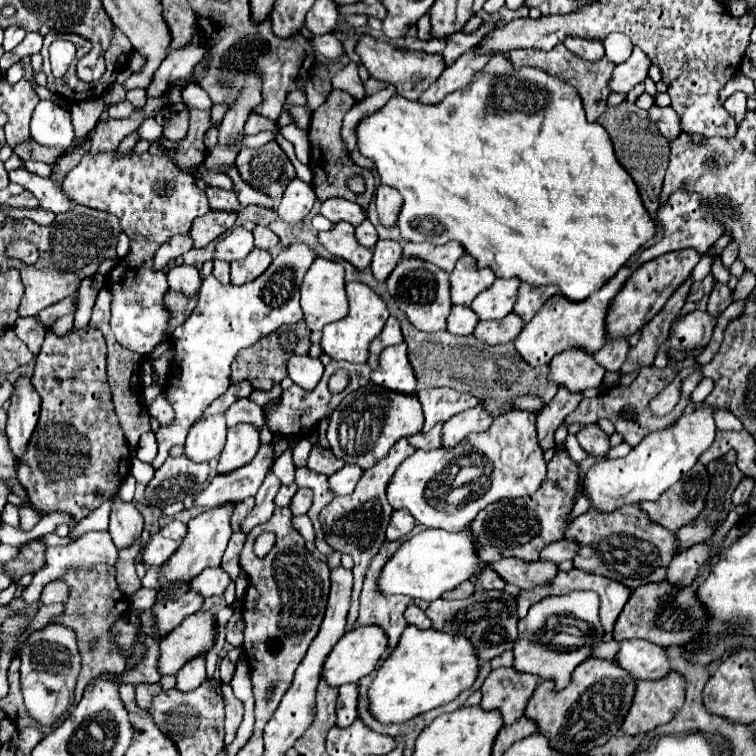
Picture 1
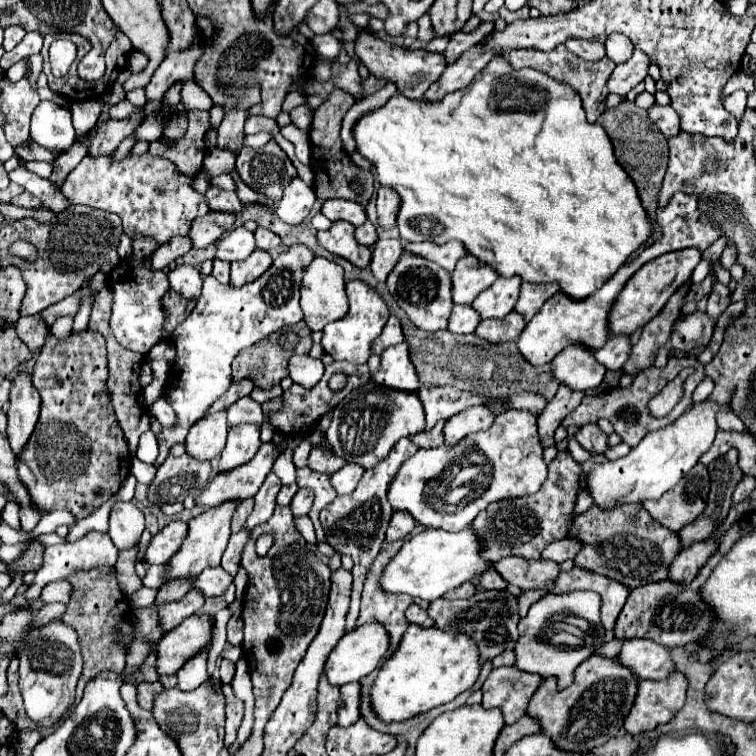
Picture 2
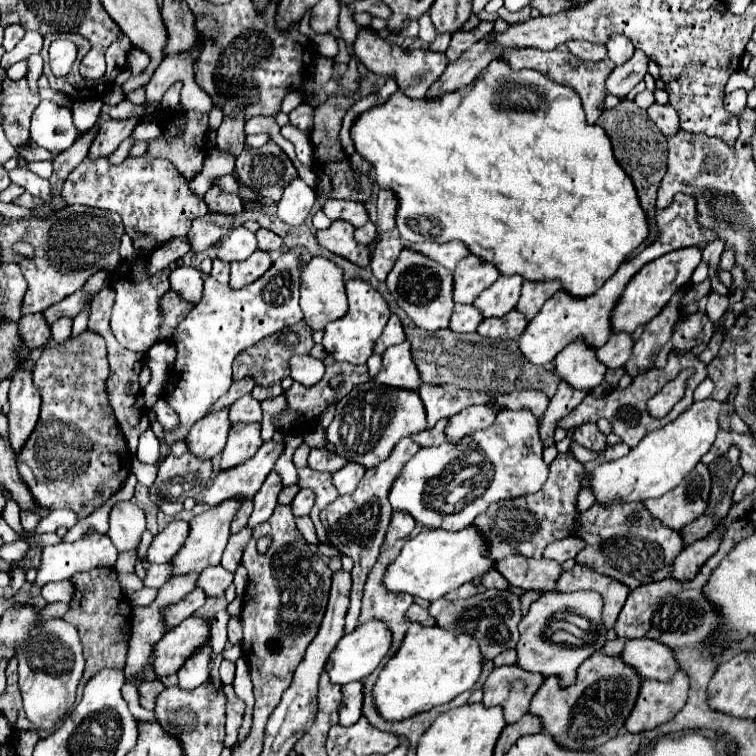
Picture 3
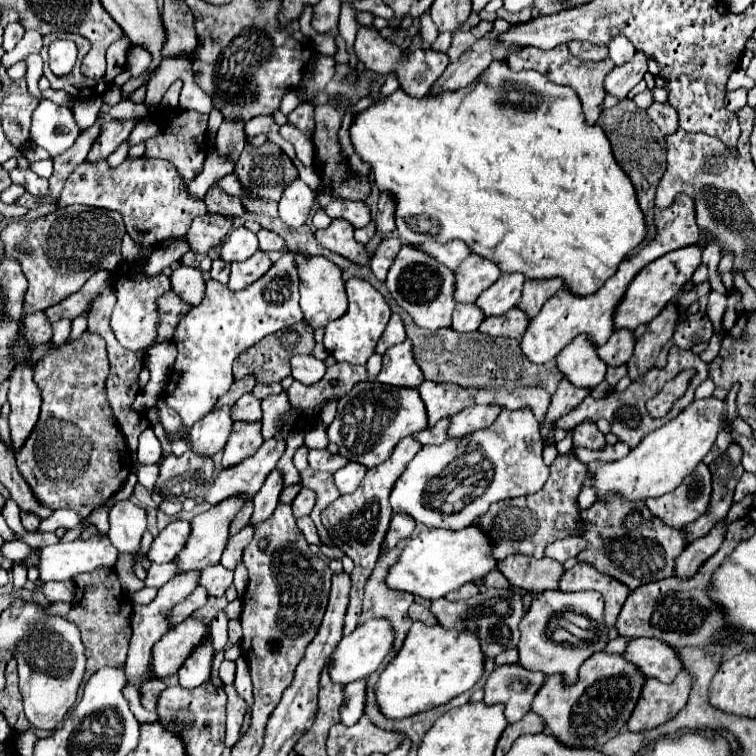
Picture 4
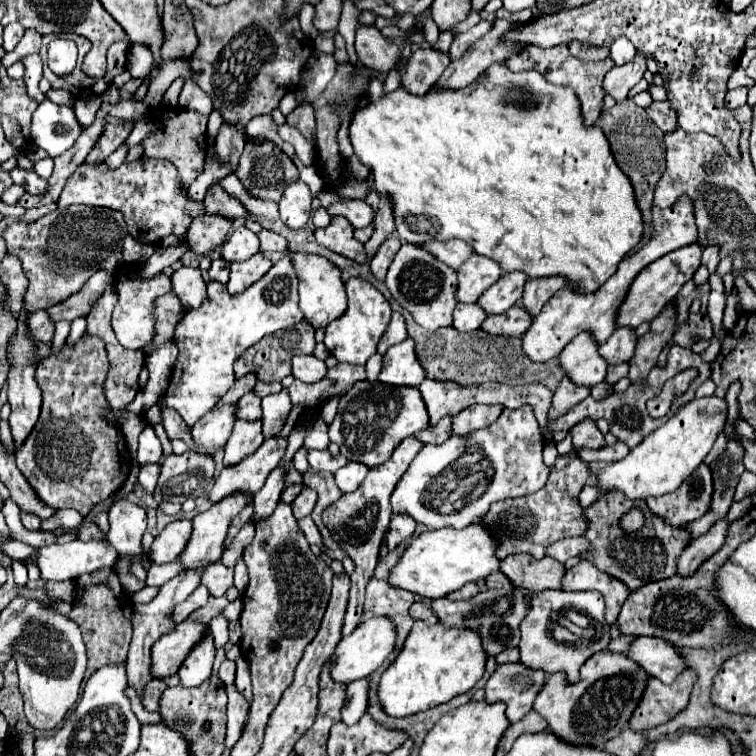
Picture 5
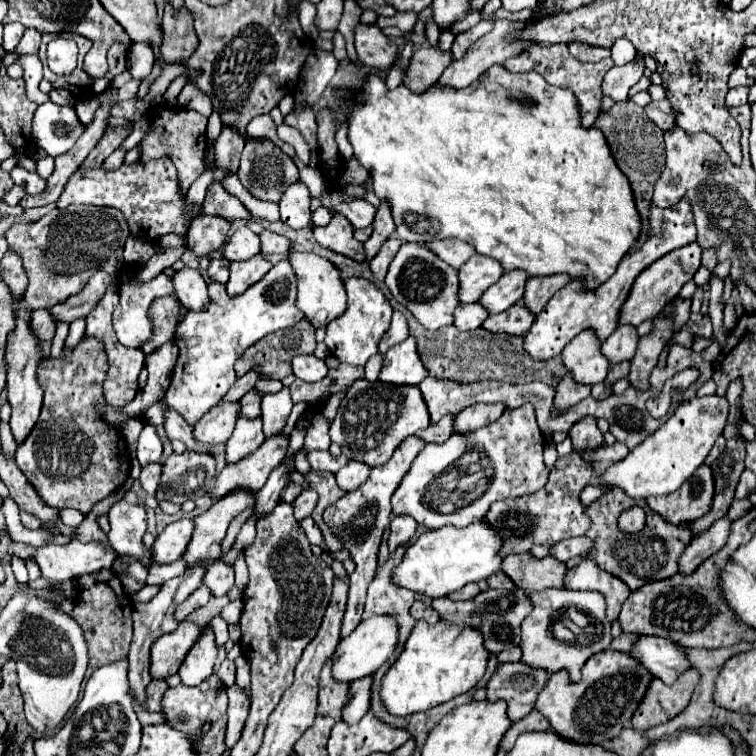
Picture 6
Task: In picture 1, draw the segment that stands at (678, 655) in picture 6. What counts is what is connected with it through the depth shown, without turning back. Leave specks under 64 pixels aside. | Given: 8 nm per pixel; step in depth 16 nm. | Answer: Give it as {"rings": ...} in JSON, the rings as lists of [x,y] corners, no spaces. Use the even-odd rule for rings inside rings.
{"rings":[[[646,640],[622,642],[614,662],[634,680],[658,680],[670,672],[666,648],[656,648],[656,644],[648,644]]]}

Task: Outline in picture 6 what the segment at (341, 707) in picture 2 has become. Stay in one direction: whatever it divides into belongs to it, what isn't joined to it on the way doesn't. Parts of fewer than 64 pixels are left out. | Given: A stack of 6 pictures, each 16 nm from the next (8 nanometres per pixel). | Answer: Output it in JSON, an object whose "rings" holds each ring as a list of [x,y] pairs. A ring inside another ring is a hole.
{"rings":[[[370,676],[364,680],[354,680],[350,684],[350,688],[348,688],[350,700],[342,712],[342,720],[346,724],[356,724],[368,712],[368,708],[370,708],[370,684],[372,684]]]}

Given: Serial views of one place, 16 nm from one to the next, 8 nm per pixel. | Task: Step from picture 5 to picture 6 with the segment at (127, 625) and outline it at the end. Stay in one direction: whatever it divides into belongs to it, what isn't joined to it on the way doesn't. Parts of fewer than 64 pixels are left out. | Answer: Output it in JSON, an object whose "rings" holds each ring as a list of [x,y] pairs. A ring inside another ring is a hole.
{"rings":[[[104,568],[94,574],[76,578],[76,598],[70,616],[80,624],[88,646],[88,676],[106,664],[122,660],[128,654],[132,640],[132,602],[124,592],[118,574],[112,568]]]}

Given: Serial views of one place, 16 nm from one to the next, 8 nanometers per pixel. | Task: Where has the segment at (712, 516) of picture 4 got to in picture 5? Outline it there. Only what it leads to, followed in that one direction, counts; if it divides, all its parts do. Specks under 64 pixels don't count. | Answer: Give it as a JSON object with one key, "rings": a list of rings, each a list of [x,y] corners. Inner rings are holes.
{"rings":[[[734,440],[728,442],[728,448],[724,454],[720,454],[712,464],[712,480],[714,480],[714,494],[712,494],[712,502],[710,502],[710,510],[694,520],[692,524],[686,526],[686,530],[692,534],[690,540],[700,538],[702,534],[706,534],[714,522],[726,518],[728,508],[732,504],[732,496],[734,496],[734,488],[738,484],[738,478],[744,472],[742,466],[742,448],[740,444],[736,444]]]}

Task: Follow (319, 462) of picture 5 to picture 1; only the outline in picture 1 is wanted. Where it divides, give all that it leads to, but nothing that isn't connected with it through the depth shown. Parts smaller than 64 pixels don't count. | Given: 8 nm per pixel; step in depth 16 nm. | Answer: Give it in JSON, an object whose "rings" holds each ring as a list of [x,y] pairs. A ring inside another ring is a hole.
{"rings":[[[312,446],[312,452],[310,452],[310,458],[306,462],[306,466],[318,474],[334,474],[338,472],[344,462],[342,460],[336,460],[336,456],[332,454],[330,448],[320,448],[320,446]]]}

